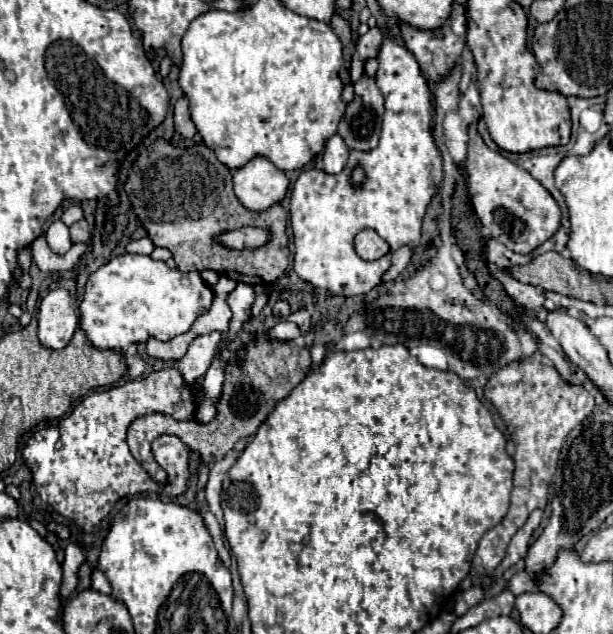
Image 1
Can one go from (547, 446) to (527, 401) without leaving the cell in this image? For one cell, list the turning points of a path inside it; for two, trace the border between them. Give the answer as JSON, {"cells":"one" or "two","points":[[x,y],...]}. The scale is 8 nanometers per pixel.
{"cells":"one","points":[[546,446],[541,435]]}

